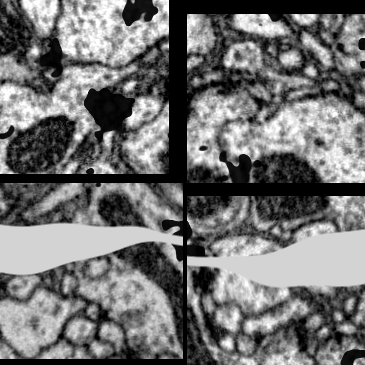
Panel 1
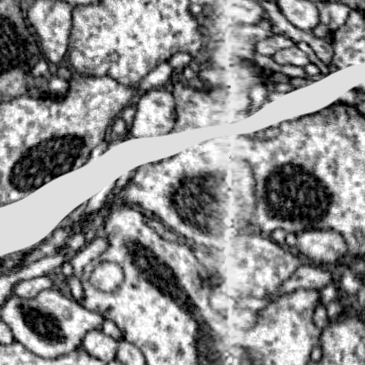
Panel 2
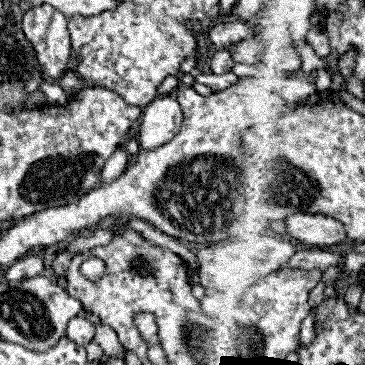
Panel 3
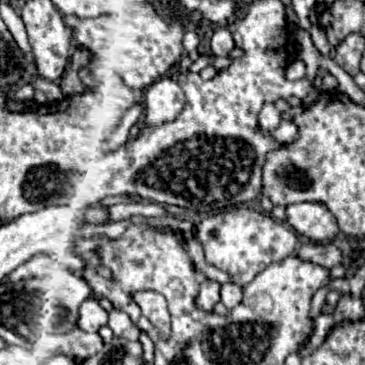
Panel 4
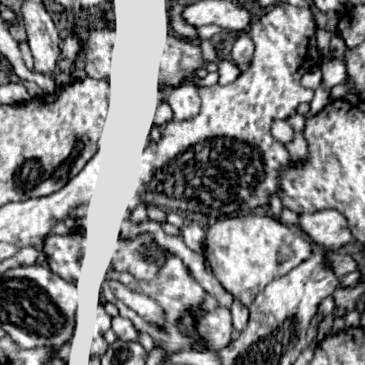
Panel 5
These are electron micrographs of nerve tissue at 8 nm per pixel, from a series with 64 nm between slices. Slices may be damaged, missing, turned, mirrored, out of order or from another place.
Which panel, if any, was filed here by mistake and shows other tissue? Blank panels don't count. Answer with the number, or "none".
none

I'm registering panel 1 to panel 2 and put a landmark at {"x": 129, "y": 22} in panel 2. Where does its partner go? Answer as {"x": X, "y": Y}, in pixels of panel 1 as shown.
{"x": 117, "y": 6}

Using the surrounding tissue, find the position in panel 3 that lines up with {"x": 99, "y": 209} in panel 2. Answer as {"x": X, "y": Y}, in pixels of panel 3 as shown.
{"x": 96, "y": 204}

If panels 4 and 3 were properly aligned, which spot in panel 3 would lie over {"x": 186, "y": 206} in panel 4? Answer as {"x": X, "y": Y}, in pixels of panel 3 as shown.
{"x": 182, "y": 234}

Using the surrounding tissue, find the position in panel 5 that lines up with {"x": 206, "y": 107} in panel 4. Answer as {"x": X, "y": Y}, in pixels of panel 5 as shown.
{"x": 219, "y": 115}

